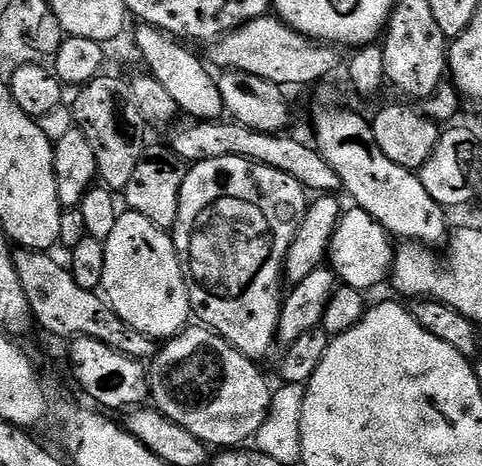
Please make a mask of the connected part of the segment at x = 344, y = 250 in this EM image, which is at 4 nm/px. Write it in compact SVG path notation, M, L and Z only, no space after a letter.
M353 206L351 210L345 210L341 214L340 224L332 237L330 267L343 286L368 293L371 292L371 287L376 287L383 279L385 282L389 278L394 258L394 243L384 227L378 225L374 217L370 217L370 213L358 206Z

